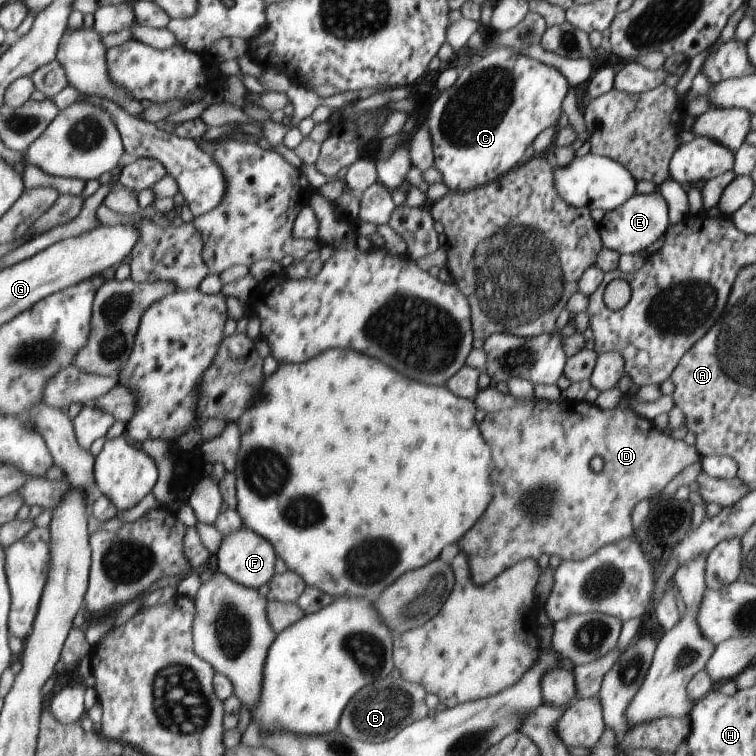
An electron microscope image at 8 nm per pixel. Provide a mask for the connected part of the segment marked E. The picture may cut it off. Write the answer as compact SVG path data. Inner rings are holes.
M656 190L649 195L636 193L621 207L605 213L597 227L606 250L619 255L639 253L657 242L668 231L667 204Z

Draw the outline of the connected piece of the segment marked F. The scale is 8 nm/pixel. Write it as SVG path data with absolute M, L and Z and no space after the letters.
M246 526L237 533L224 537L216 555L219 570L232 580L248 588L261 588L265 584L270 584L273 578L276 577L275 564L277 564L278 557L276 548L268 539L263 538L263 536Z

